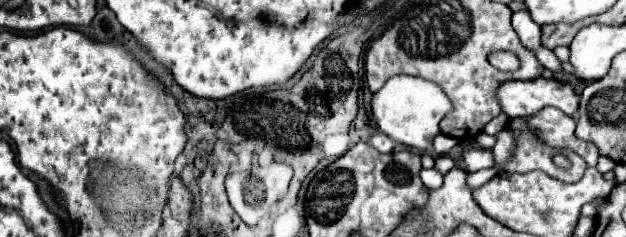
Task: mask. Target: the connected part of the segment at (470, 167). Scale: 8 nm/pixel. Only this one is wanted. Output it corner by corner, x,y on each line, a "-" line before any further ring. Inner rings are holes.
469,140
463,142
466,149
462,158
468,172
476,172
480,168
492,168
494,166
494,158
490,149
474,146

